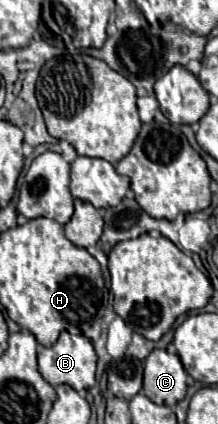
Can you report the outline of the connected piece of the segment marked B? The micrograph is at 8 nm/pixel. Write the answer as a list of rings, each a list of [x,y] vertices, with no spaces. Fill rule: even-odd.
[[[63,332],[53,346],[39,350],[39,372],[51,386],[69,384],[77,392],[85,392],[95,384],[95,368],[97,368],[97,354],[93,350],[91,340],[85,338],[83,334],[71,336],[69,332]]]

